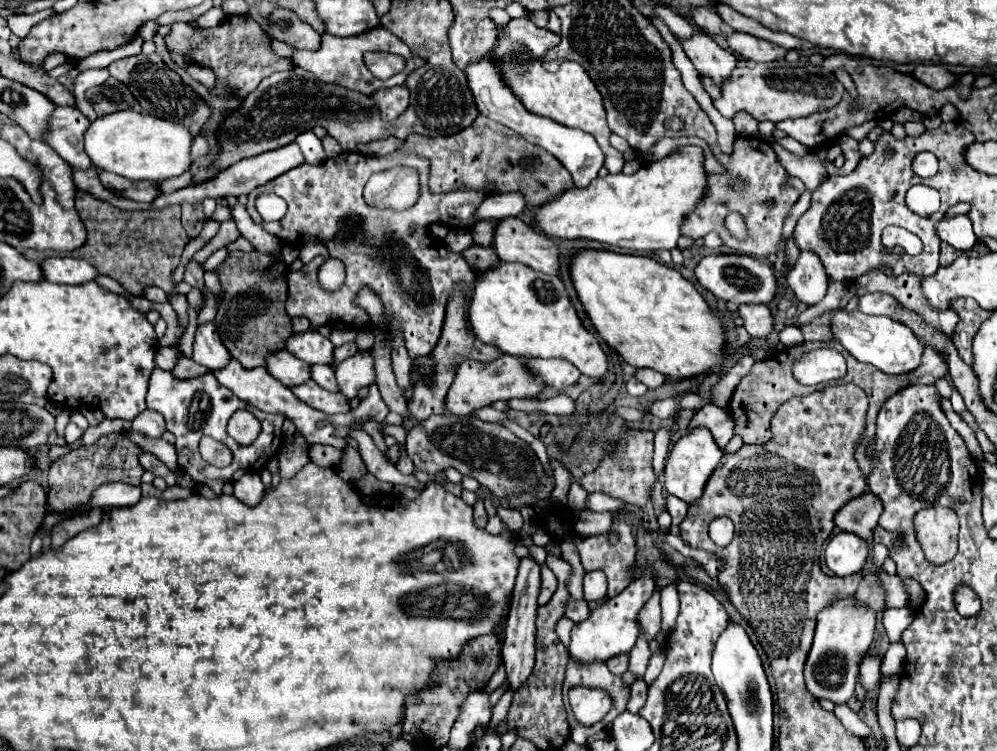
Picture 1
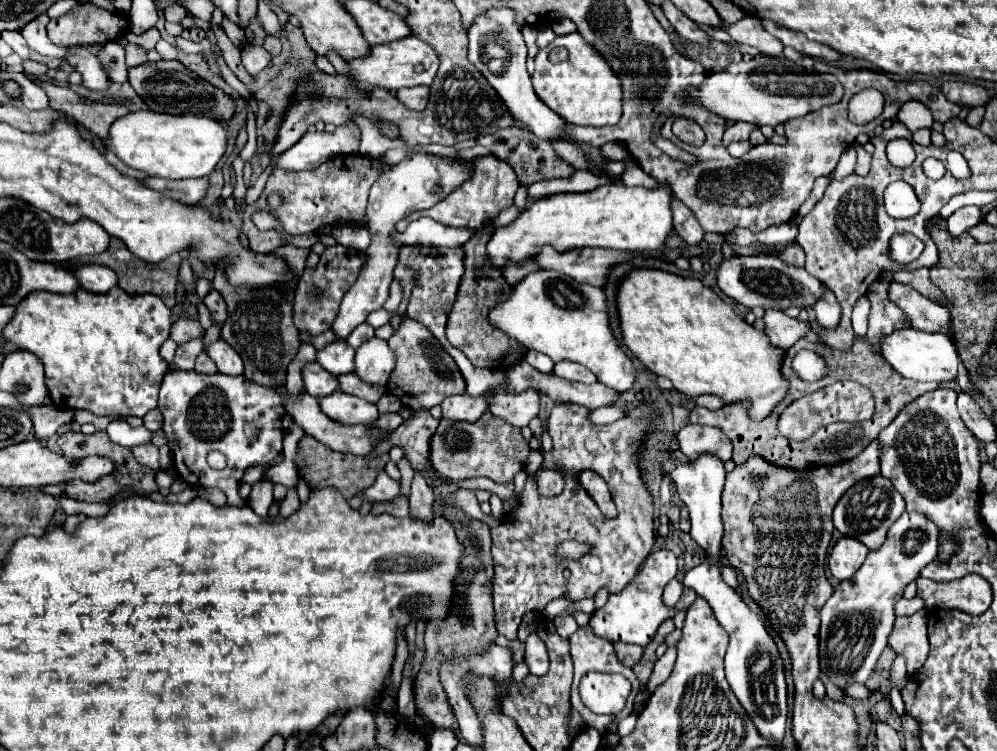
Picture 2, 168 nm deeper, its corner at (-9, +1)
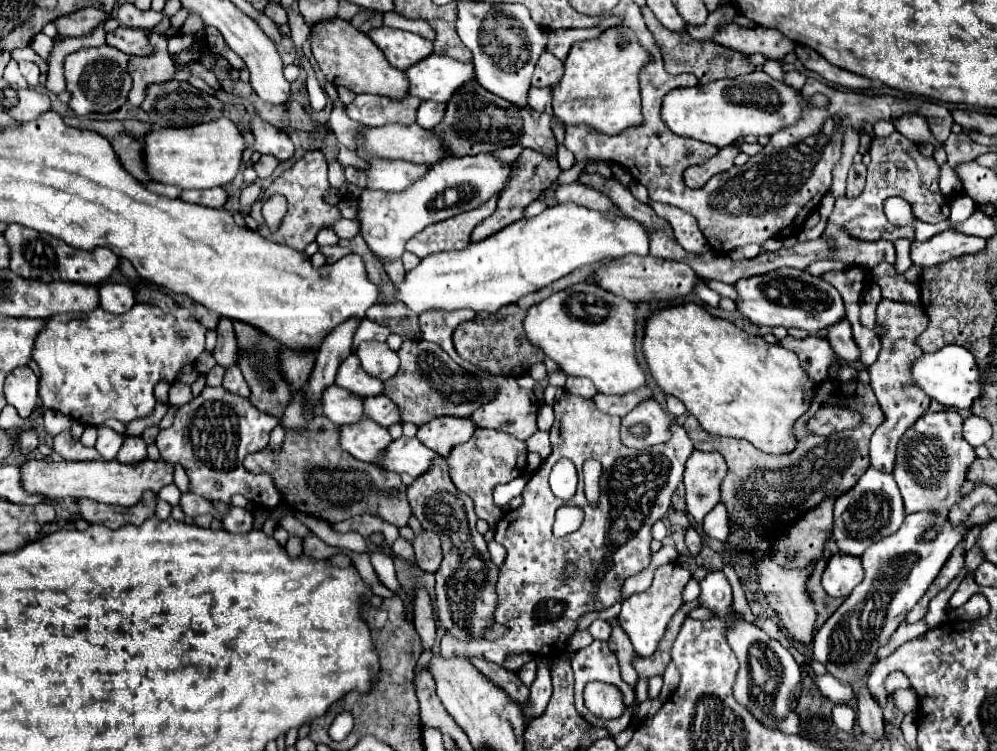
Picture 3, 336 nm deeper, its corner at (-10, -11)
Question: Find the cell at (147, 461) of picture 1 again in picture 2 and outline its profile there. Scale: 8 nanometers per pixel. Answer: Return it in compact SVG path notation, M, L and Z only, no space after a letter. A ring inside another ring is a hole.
M143 444L143 446L135 446L131 448L135 460L143 466L149 466L153 470L159 470L159 450L153 444Z

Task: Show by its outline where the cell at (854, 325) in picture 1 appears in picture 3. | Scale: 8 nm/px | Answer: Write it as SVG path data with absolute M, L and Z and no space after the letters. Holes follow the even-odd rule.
M944 346L932 354L924 352L920 358L914 360L910 366L912 378L926 392L926 396L938 400L950 408L970 408L970 404L980 396L980 376L976 368L974 356L962 346Z

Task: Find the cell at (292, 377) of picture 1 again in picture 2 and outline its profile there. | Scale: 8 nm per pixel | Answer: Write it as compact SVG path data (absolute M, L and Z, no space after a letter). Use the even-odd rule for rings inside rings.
M311 362L305 366L303 382L305 382L305 390L313 398L325 398L339 390L337 378L333 374L325 372L325 368L321 368L321 364L317 364L317 362Z

